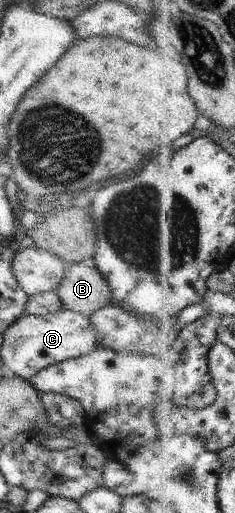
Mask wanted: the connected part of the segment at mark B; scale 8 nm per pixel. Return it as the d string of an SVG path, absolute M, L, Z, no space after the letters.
M78 263L67 265L64 278L55 290L62 306L86 316L111 303L110 287L98 268Z

